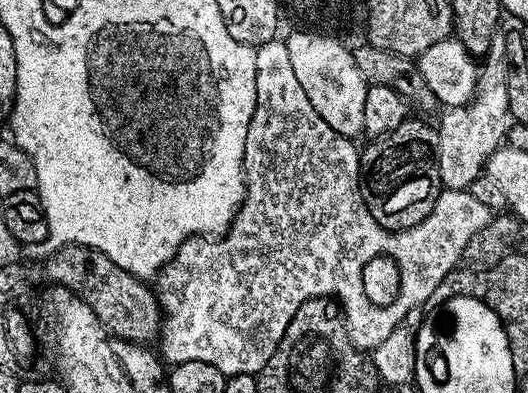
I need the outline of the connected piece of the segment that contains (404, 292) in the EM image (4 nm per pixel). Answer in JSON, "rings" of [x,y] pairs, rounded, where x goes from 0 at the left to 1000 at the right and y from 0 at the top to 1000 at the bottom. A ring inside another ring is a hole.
{"rings":[[[521,97],[509,109],[500,109],[498,117],[485,122],[485,132],[483,186],[487,193],[483,196],[483,226],[487,229],[487,254],[483,257],[483,288],[475,298],[475,318],[468,328],[464,397],[460,399],[464,504],[456,509],[456,524],[449,529],[449,550],[441,557],[441,570],[436,573],[434,585],[424,590],[419,606],[360,603],[352,608],[339,636],[330,644],[326,659],[305,682],[294,710],[294,718],[297,718],[297,725],[294,720],[297,774],[305,779],[309,804],[309,830],[301,845],[303,911],[320,929],[333,929],[347,919],[392,919],[392,929],[407,929],[407,939],[415,939],[415,949],[422,949],[428,959],[436,954],[485,954],[487,947],[498,939],[498,929],[506,929],[506,919],[513,919],[528,868],[536,868],[536,847],[544,837],[551,807],[559,807],[564,786],[585,761],[627,756],[627,659],[631,659],[627,644],[634,644],[634,659],[638,659],[642,634],[650,639],[650,628],[657,628],[657,634],[669,628],[676,639],[676,644],[669,639],[672,654],[705,654],[708,664],[720,662],[720,649],[729,649],[741,659],[748,679],[746,697],[752,707],[748,756],[741,756],[741,761],[733,756],[733,766],[714,766],[714,746],[710,746],[710,781],[691,786],[691,776],[688,776],[688,786],[680,786],[680,802],[676,802],[676,776],[661,776],[659,786],[650,794],[653,832],[661,840],[659,870],[686,896],[705,896],[708,883],[716,883],[720,873],[733,868],[733,858],[741,858],[748,827],[756,827],[756,817],[763,817],[763,807],[771,807],[771,796],[778,796],[778,786],[799,784],[813,766],[816,746],[864,682],[867,672],[864,667],[875,662],[881,628],[896,593],[922,573],[934,550],[934,542],[919,522],[909,519],[886,483],[841,478],[828,499],[828,511],[813,537],[809,555],[794,573],[759,588],[737,588],[729,578],[722,578],[710,562],[710,552],[703,552],[703,542],[684,499],[680,374],[674,374],[678,366],[667,354],[634,338],[634,328],[627,328],[627,318],[619,318],[619,308],[612,308],[612,298],[604,298],[604,288],[597,288],[589,257],[581,257],[581,237],[574,237],[574,224],[566,219],[566,206],[559,198],[559,176],[551,176],[551,145],[544,145],[544,115],[538,104]]]}

